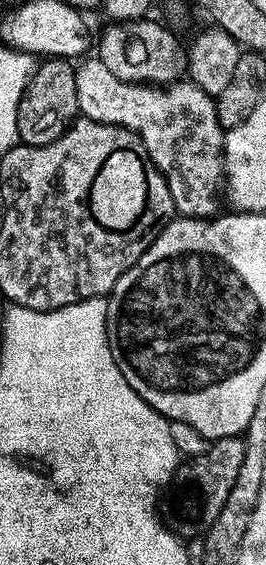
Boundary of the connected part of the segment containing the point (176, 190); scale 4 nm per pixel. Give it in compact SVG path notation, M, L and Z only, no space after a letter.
M85 60L74 70L79 113L85 119L119 124L138 133L150 151L151 162L161 170L170 187L174 211L179 217L209 220L219 215L217 196L224 184L224 129L220 126L215 97L200 90L189 78L165 86L129 84L116 78L102 60Z

